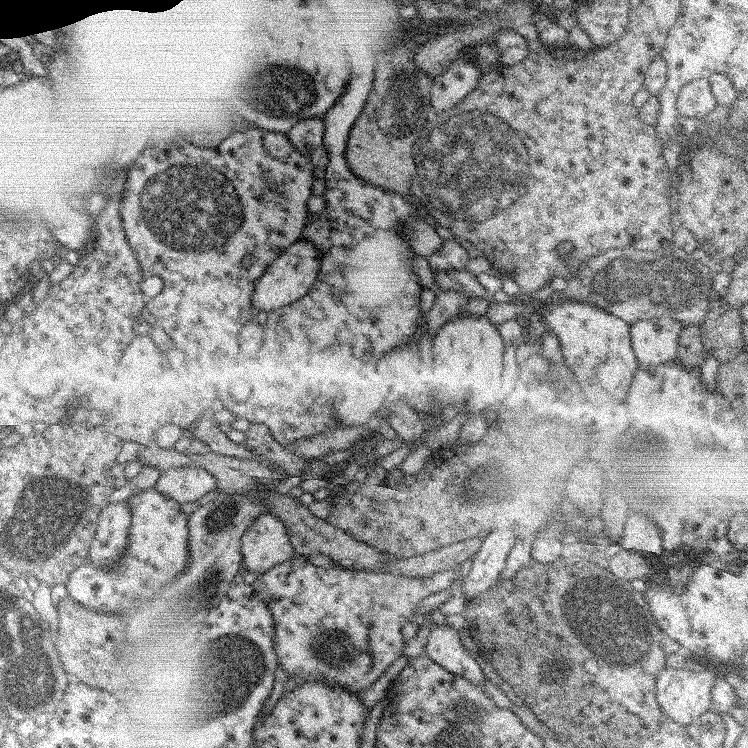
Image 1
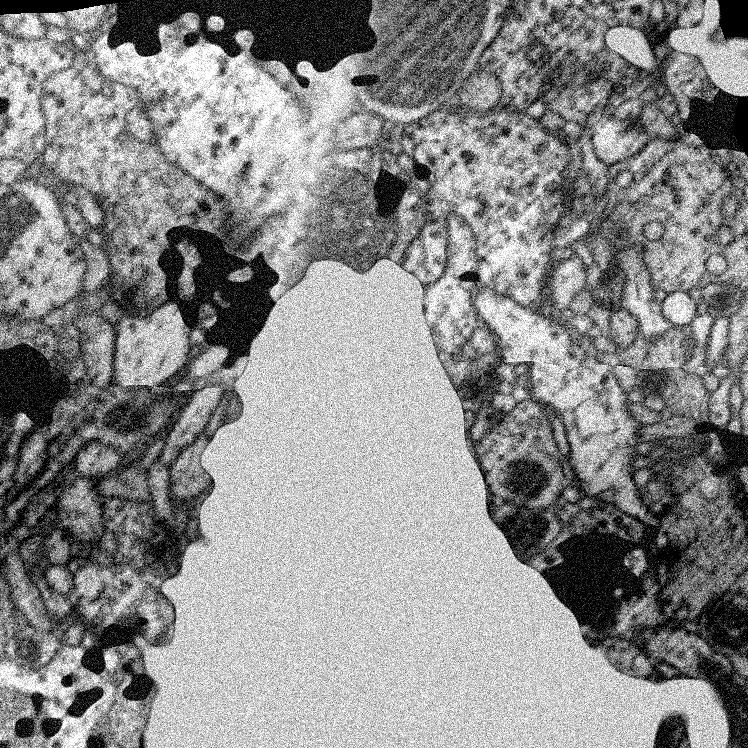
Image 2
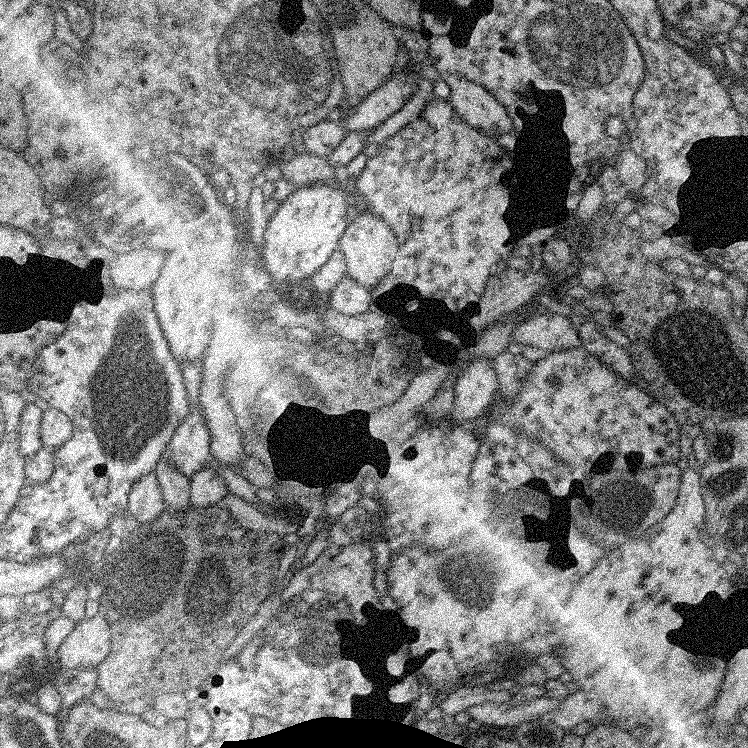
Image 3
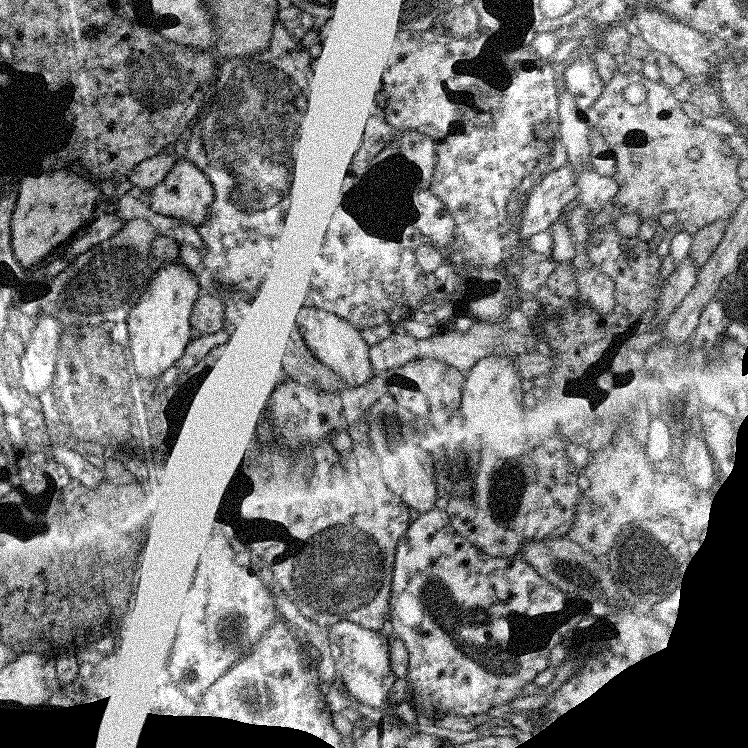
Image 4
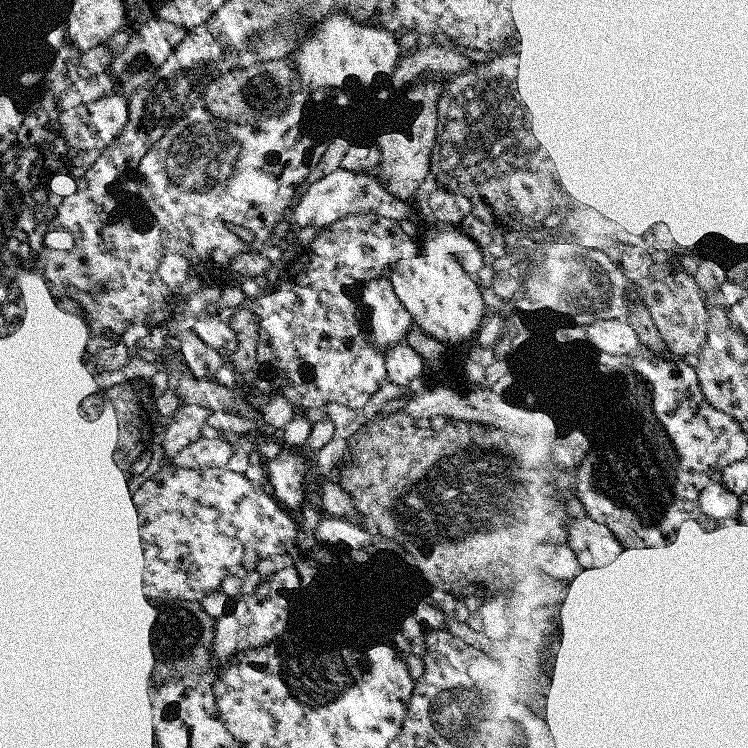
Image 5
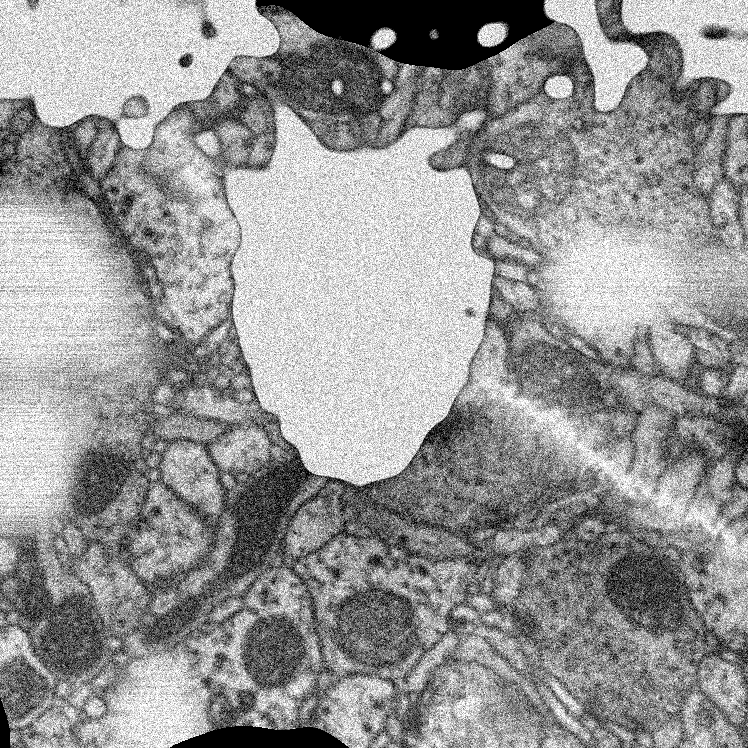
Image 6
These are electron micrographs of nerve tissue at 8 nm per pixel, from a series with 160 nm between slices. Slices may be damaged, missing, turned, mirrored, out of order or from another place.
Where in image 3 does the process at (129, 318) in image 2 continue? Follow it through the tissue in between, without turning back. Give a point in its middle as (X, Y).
(185, 291)

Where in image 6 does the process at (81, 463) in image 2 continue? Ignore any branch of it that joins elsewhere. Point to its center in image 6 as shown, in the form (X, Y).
(670, 344)

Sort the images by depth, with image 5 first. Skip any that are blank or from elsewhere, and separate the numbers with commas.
5, 3, 1, 6, 4, 2

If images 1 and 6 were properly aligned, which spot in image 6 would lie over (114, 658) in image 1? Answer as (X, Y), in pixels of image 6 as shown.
(154, 631)

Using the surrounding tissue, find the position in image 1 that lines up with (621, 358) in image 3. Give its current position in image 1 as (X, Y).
(113, 519)

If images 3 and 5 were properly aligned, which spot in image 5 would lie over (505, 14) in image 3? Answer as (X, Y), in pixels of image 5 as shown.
(279, 124)

